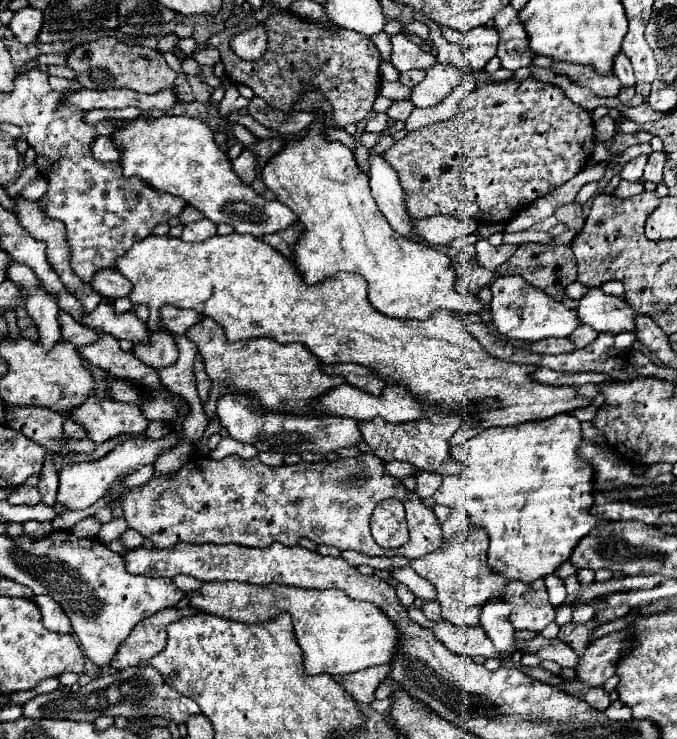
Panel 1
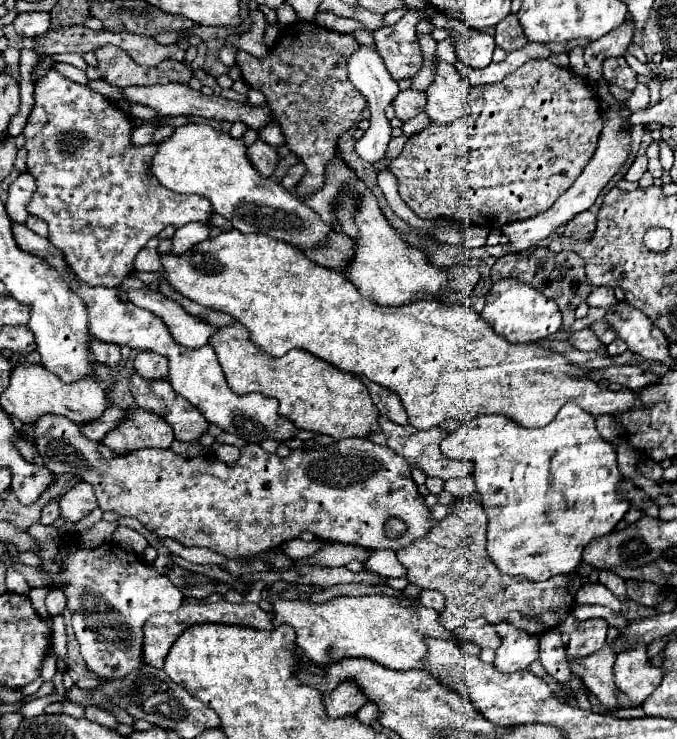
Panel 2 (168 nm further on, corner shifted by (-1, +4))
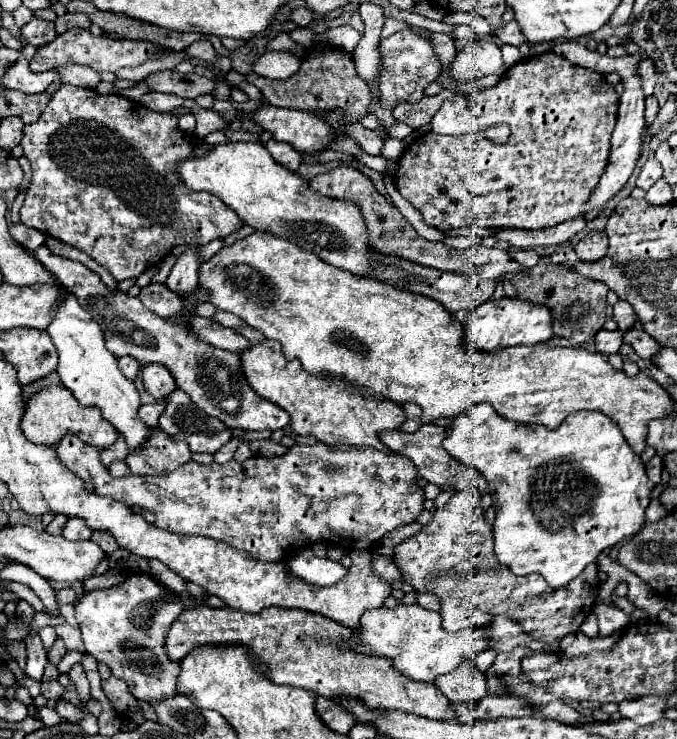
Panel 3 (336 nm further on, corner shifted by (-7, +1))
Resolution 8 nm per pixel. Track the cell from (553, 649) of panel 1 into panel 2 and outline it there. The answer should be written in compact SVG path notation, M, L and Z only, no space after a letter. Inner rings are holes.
M607 644L597 650L595 654L589 654L585 658L577 658L577 660L571 660L567 656L567 662L571 666L571 672L575 676L579 676L583 680L583 684L597 696L597 700L613 710L613 708L619 708L617 704L617 698L615 698L615 682L613 682L613 664L615 664L615 658L613 652L609 652Z

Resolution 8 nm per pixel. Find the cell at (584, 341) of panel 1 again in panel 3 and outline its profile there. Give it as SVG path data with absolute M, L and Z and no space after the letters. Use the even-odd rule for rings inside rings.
M637 329L625 331L625 343L629 343L641 359L653 359L659 351L659 345L647 333Z

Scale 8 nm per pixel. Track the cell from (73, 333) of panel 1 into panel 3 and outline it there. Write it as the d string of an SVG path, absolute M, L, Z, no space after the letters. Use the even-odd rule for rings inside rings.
M119 357L119 369L123 371L123 375L131 381L137 379L137 373L139 373L139 363L131 357Z

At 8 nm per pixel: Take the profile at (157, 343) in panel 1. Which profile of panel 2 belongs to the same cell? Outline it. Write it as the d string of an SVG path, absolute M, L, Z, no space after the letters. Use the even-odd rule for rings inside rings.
M141 350L135 358L135 370L149 380L159 380L165 378L169 372L169 360L161 354L149 352L149 350Z

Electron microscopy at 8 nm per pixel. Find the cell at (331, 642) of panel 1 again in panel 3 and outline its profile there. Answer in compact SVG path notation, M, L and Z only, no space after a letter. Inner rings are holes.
M399 605L395 609L371 609L363 613L361 629L355 631L361 637L361 651L389 657L397 671L405 671L415 681L433 683L439 675L445 675L461 663L465 657L477 657L481 651L489 649L489 635L483 627L461 629L449 633L441 627L441 615L437 611L421 609L419 605Z

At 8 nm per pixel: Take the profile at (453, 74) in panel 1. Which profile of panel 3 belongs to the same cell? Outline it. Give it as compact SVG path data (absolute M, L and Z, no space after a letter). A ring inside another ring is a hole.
M455 95L453 101L445 101L431 119L433 133L439 135L463 135L479 131L477 119L471 115L465 103L465 95Z

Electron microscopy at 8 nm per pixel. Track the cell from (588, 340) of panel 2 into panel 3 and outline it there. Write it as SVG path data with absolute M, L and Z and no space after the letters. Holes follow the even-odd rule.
M601 329L595 335L595 347L603 355L617 353L619 347L621 347L621 343L623 343L623 331L605 331L605 329Z

